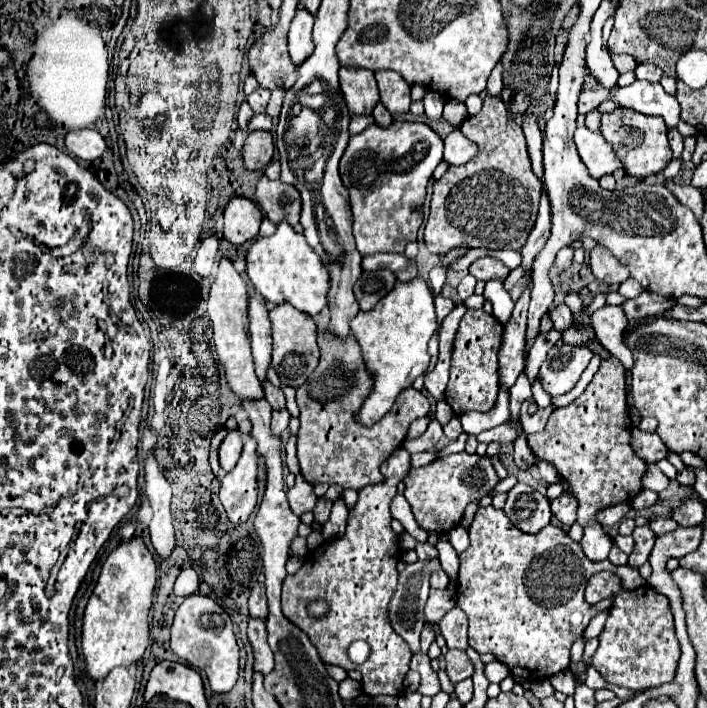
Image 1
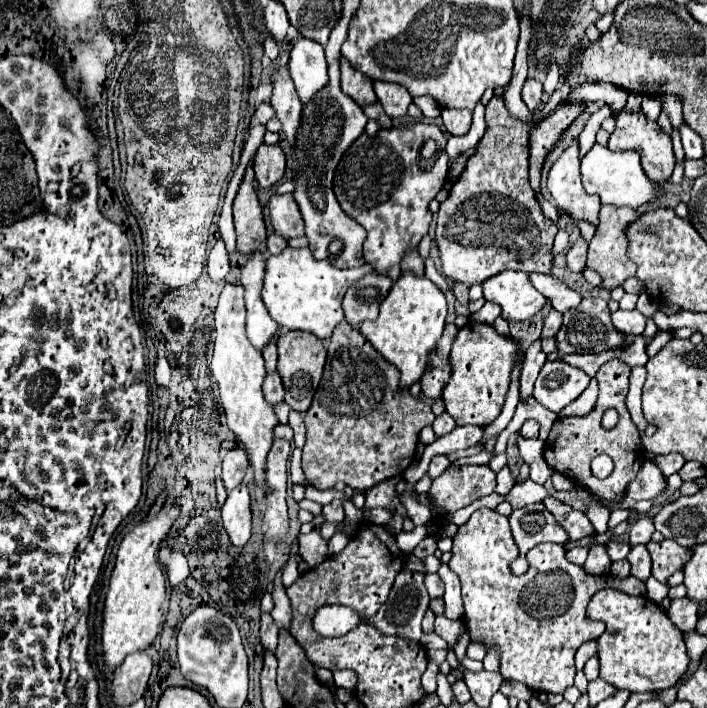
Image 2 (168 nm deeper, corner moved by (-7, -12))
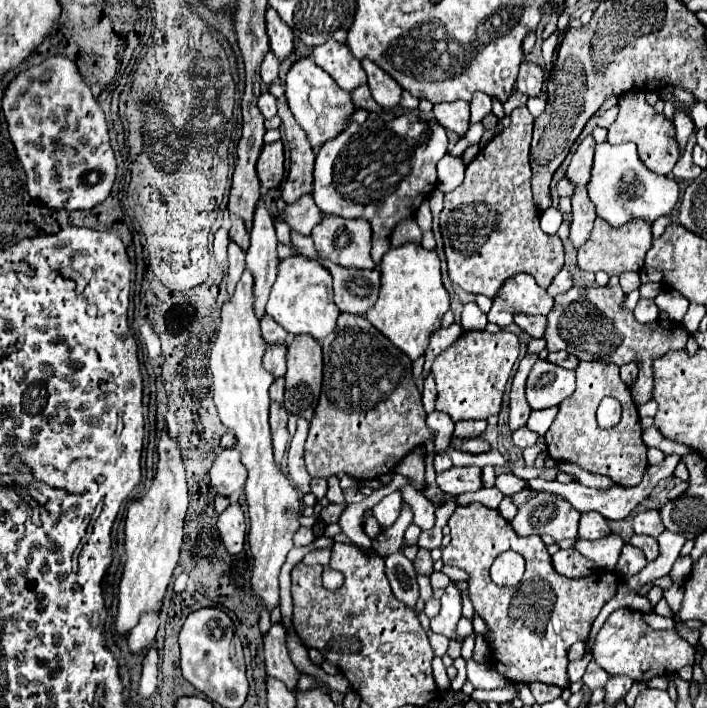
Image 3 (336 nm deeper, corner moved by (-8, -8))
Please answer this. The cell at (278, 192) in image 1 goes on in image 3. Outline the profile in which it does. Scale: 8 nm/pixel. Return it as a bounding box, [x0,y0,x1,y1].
[283,196,321,236]

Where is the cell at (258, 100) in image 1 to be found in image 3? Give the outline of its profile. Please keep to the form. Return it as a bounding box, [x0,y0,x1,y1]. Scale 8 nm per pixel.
[259,92,277,118]

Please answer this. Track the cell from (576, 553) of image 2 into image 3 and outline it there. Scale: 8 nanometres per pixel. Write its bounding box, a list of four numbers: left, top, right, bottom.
[551,550,597,578]

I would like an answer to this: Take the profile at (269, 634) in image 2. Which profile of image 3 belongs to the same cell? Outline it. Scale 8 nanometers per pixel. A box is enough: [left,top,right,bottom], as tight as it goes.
[263,624,299,690]

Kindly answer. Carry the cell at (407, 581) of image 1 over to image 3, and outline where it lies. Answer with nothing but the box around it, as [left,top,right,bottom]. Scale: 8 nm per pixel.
[385,550,419,608]

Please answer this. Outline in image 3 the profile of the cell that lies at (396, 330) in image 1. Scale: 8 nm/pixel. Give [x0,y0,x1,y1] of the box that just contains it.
[365,244,449,360]

